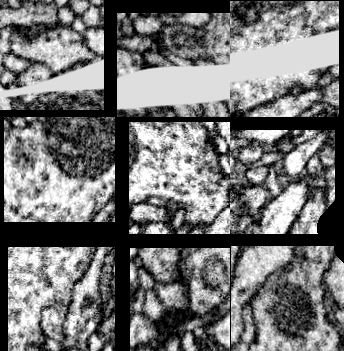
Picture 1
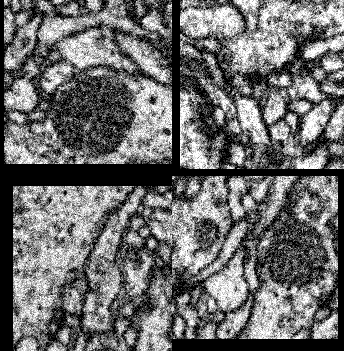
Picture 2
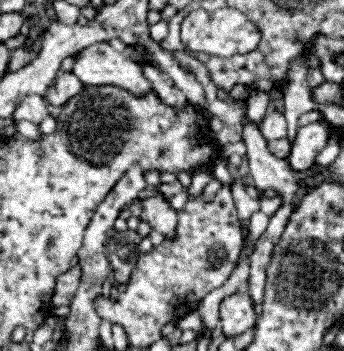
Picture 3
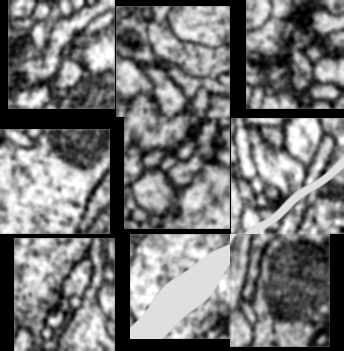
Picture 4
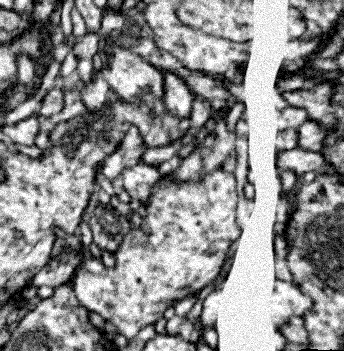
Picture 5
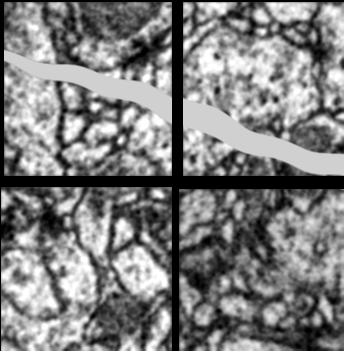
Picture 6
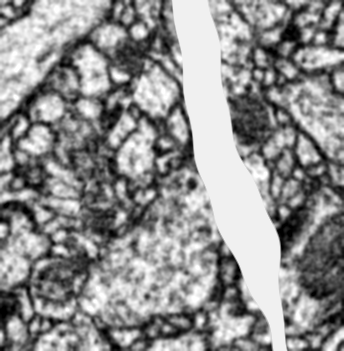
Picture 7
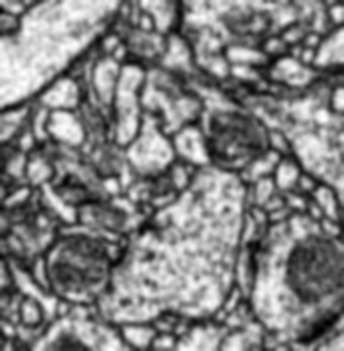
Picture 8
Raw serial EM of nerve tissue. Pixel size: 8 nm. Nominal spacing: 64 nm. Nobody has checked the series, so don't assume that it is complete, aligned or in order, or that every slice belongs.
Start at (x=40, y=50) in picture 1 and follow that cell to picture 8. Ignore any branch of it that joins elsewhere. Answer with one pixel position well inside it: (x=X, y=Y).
(x=159, y=94)

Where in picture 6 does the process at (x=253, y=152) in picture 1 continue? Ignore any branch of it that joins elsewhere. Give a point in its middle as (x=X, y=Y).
(x=83, y=154)

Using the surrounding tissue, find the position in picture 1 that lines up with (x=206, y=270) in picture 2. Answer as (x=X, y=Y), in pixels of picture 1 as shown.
(x=214, y=312)

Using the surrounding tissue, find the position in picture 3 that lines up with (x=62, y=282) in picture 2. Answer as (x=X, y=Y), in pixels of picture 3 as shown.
(x=51, y=272)

